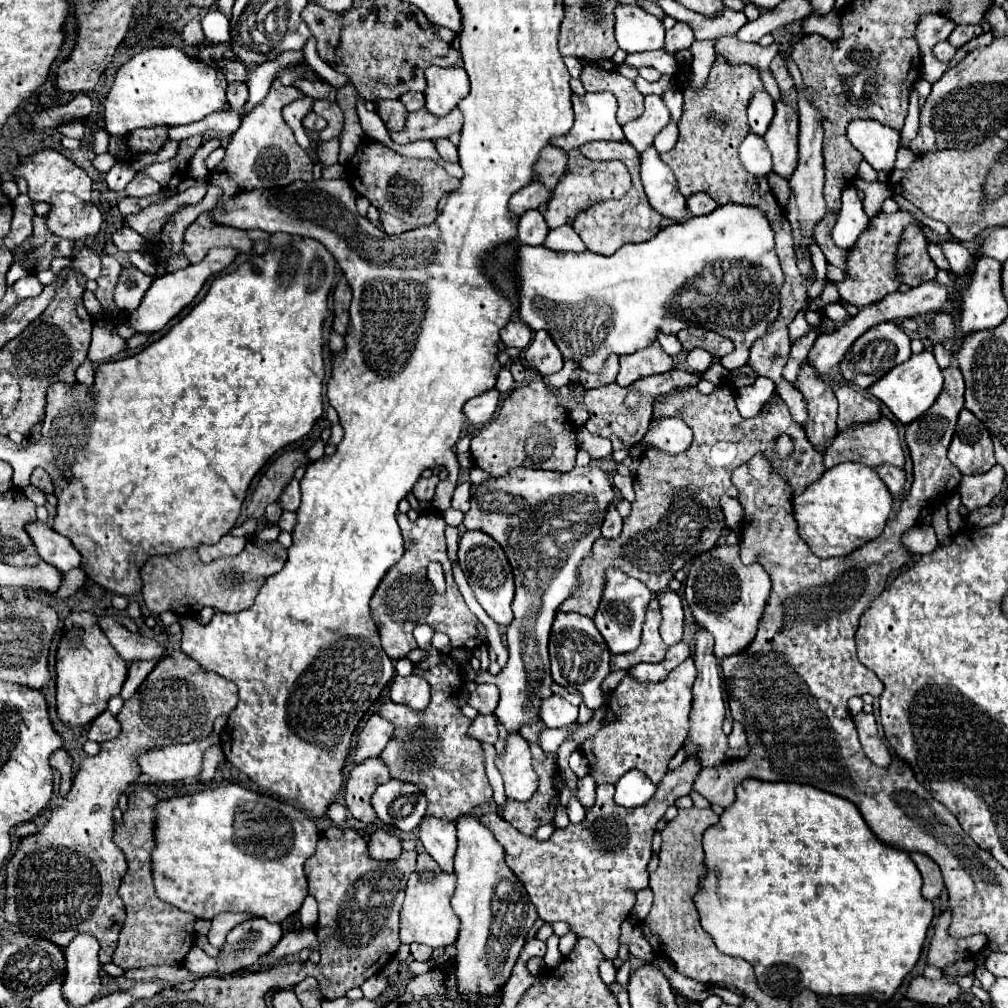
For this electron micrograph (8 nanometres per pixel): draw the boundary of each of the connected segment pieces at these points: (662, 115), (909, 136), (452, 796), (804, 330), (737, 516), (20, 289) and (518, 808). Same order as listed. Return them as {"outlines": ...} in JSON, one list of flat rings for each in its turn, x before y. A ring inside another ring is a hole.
{"outlines":[[[647,95,645,97,645,113,639,119,623,125,623,133,625,133,625,139,641,153,653,143,655,135,669,121,671,121,671,113,669,113,665,101,659,95]],[[911,89,911,97,909,97,909,113,905,117,905,127,901,129,901,147,909,149,909,143,913,141,913,137,917,137,919,131,919,105,917,105,919,97,917,91]],[[417,625,415,639,417,639,417,643,419,643,421,649,427,649,429,651,429,659,423,661,423,663,417,663,415,669,413,669,413,673,415,675,421,675,423,679,429,681,431,687,429,707,423,713,415,713,415,721,413,723,417,725,417,731,415,729,399,729,399,733,397,731,393,733,393,739,387,743,387,747,381,753,381,759,389,767,391,777,401,779,401,781,415,783,415,785,419,785,425,791,425,795,431,801,431,805,427,809,427,815,435,815,435,817,441,817,441,819,447,819,447,821,455,821,461,815,471,813,477,805,487,803,493,797,493,789,491,789,491,785,489,785,489,781,485,777,481,743,467,735,467,729,471,725,471,719,467,719,461,713,461,709,455,707,453,701,451,701,451,697,463,687,461,667,457,663,453,663,449,655,443,655,443,653,435,651,431,647,431,637,433,637,433,629,429,625]],[[799,313,799,315,791,321,791,325,789,325,789,339,791,339,791,343,795,343,799,337,807,335,811,329,813,329,813,327,805,321,803,313]],[[723,497,721,499,721,507,723,507,723,515,725,515,725,523,731,529,739,529,743,523,743,507,738,499,731,497]],[[27,275,23,279,19,279,15,285,13,285,13,291,19,299,27,299,27,297,35,297,43,291,43,285,37,281,35,275]],[[547,755,543,763,533,761,533,767,539,775,539,789,535,795,525,802,508,799,503,809,503,819,525,835,533,835,539,825,551,823,557,809,551,805,559,805,559,791,553,789,551,783,551,775,557,773,557,755]]]}

